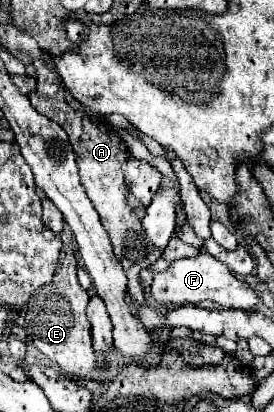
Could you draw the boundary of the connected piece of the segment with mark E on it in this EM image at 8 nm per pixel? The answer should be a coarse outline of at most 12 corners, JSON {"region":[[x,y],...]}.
{"region":[[68,252],[16,324],[62,372],[98,370]]}

